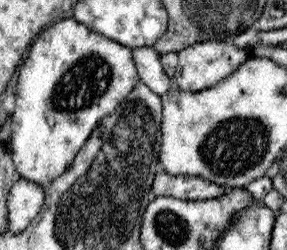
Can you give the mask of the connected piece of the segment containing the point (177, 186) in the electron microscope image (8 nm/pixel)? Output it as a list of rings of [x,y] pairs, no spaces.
[[[159,172],[152,185],[156,198],[171,197],[180,200],[210,200],[224,196],[227,188],[212,184],[203,178],[175,177]]]

